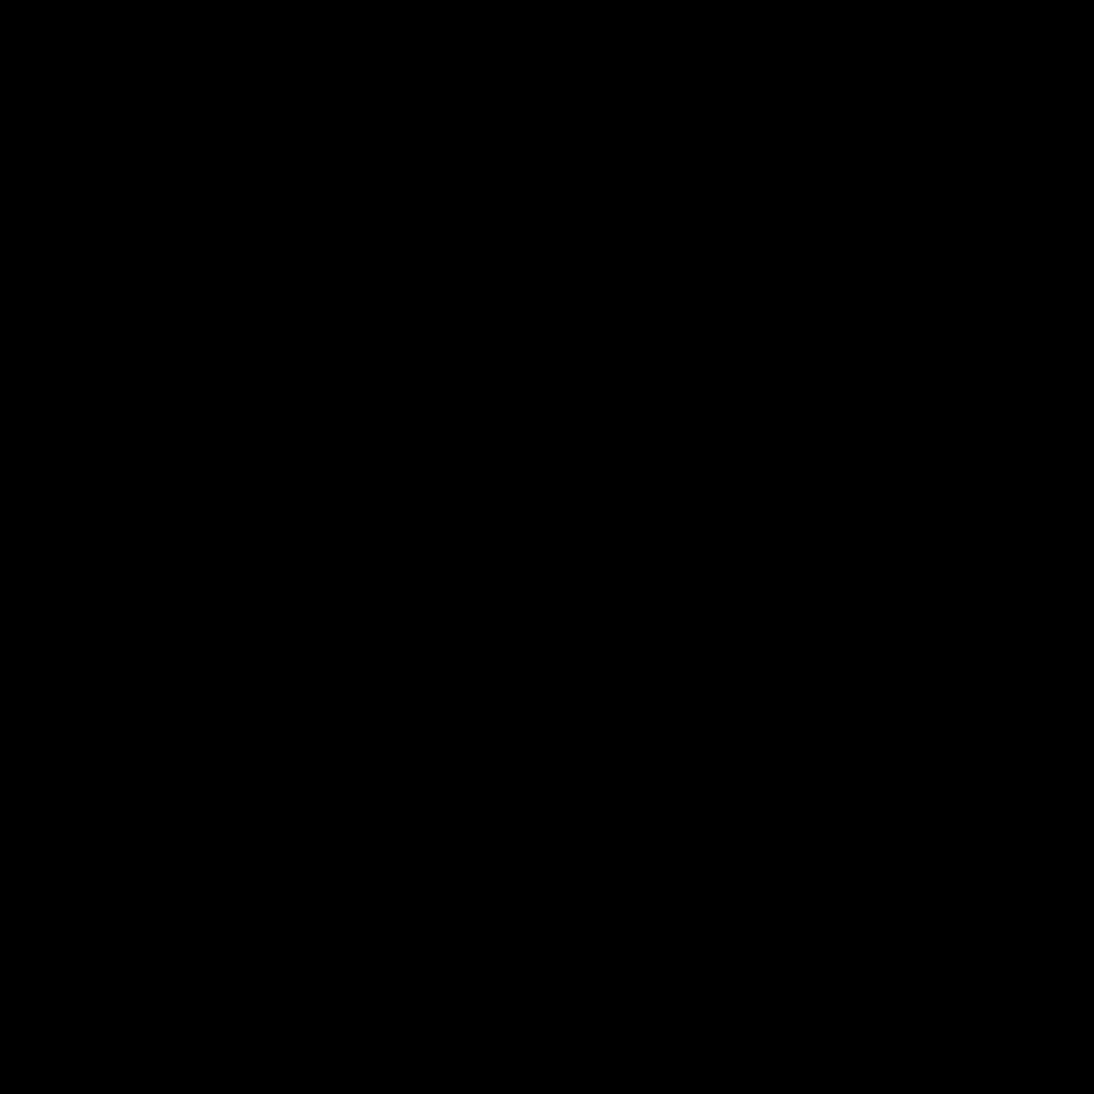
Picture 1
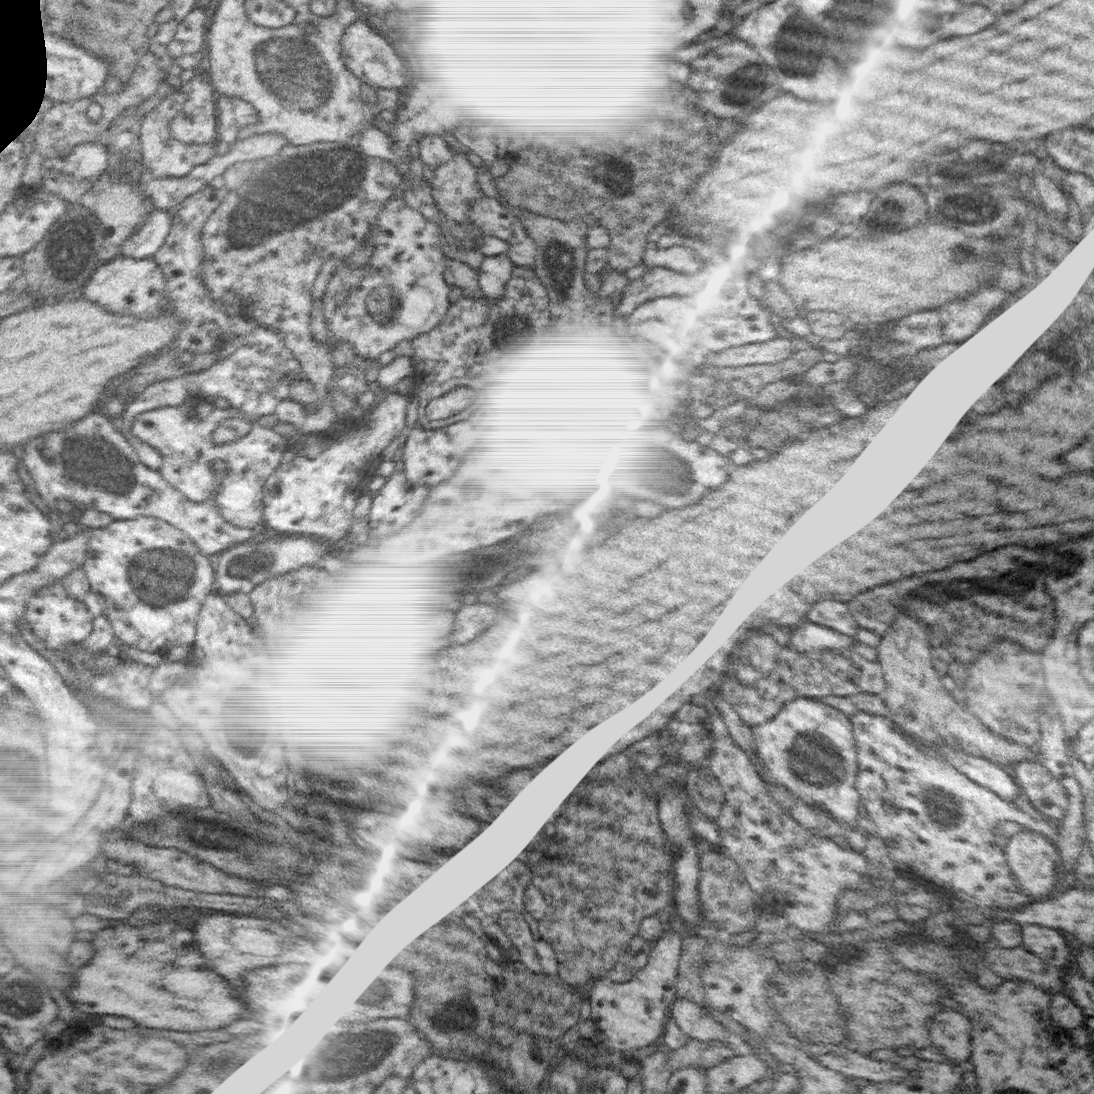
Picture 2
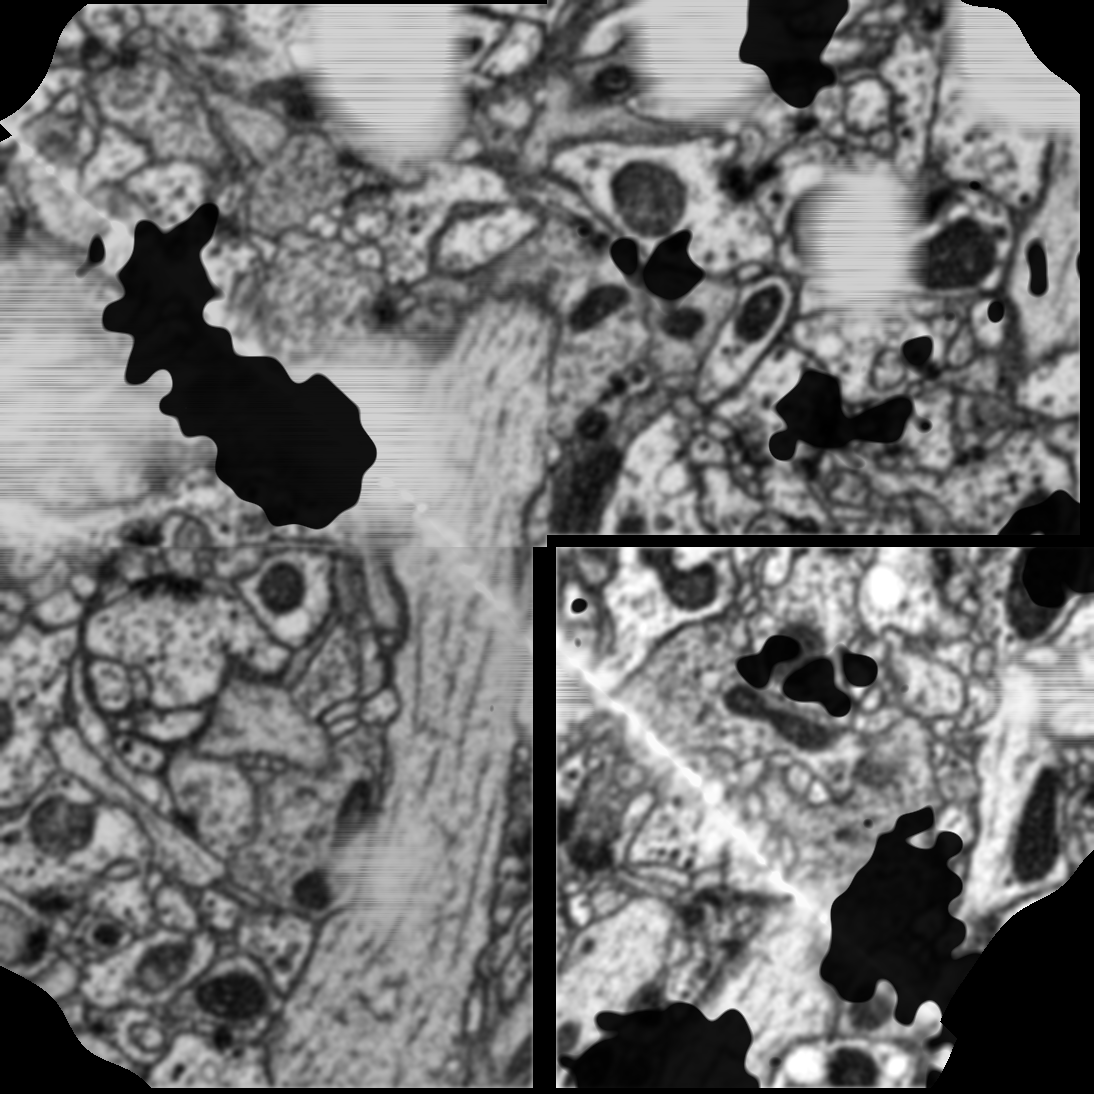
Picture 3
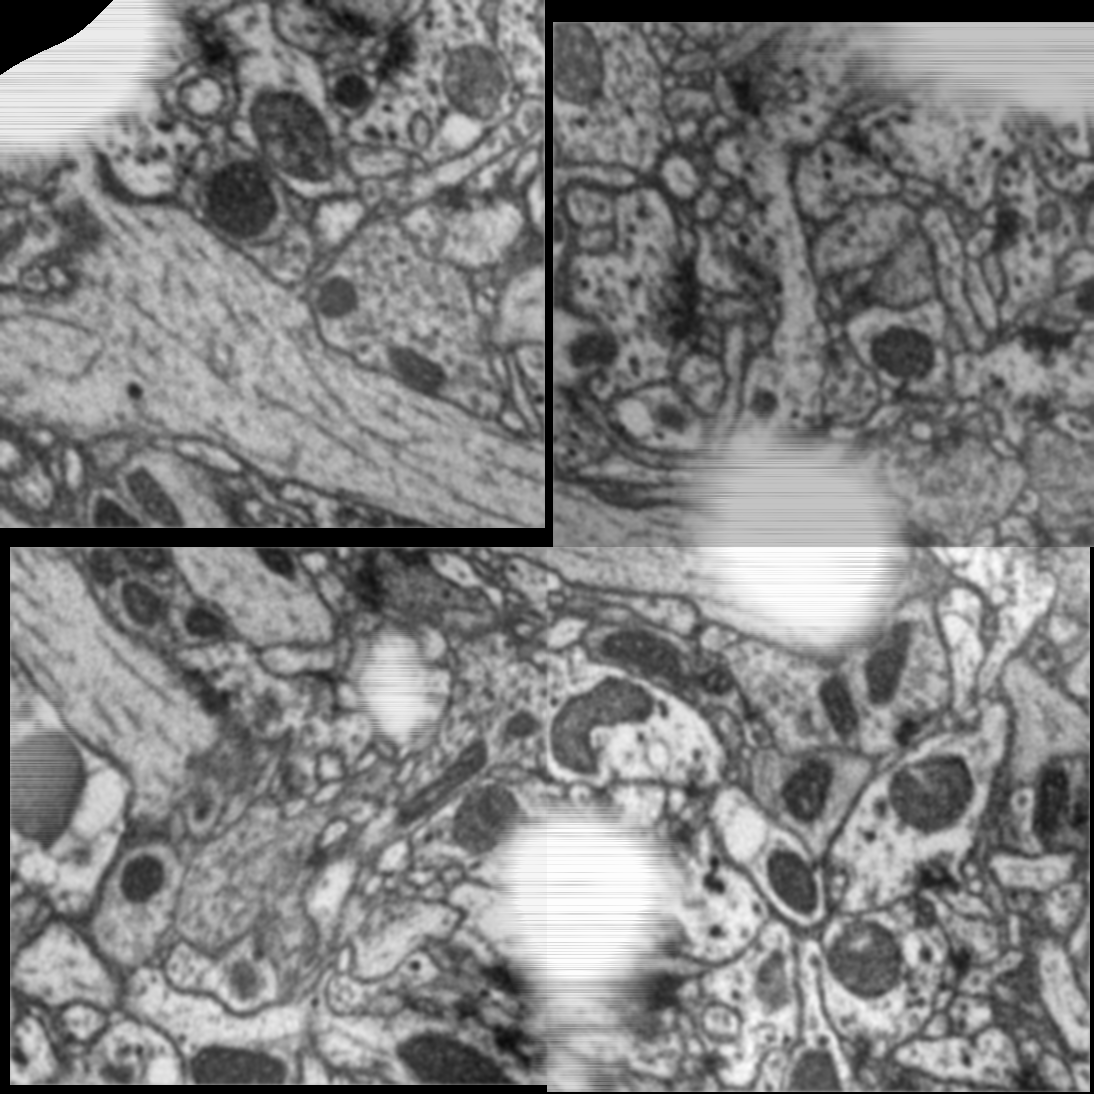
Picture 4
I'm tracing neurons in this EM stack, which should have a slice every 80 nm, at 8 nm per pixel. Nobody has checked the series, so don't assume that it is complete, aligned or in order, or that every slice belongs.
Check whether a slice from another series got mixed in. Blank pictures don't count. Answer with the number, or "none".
none

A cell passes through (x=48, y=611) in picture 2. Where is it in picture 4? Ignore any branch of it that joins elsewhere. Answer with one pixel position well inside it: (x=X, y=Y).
(x=970, y=1015)

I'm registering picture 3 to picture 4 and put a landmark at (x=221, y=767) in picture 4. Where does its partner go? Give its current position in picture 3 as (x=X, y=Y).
(x=774, y=962)

